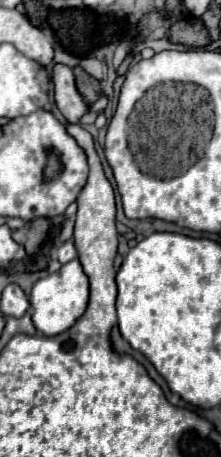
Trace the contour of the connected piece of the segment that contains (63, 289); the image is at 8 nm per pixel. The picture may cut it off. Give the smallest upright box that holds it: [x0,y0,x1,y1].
[30,258,88,336]

